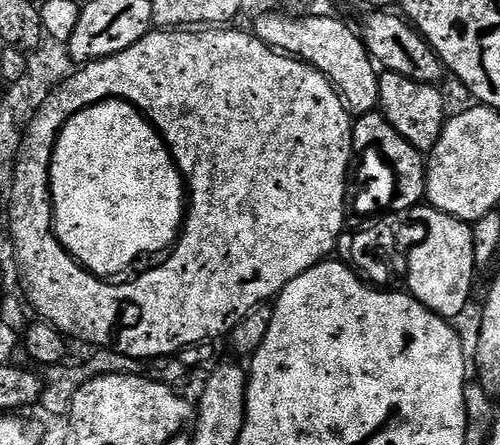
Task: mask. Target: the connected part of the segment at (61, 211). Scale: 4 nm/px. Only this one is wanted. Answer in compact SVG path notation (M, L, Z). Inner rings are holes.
M103 100L99 104L81 110L59 132L59 141L51 154L51 206L55 213L55 236L61 242L64 250L78 264L91 272L119 272L119 268L127 268L135 256L155 256L161 246L165 246L173 234L179 230L179 212L181 212L181 188L175 170L161 146L161 142L153 134L153 122L148 120L145 113L140 112L135 105L127 100Z

